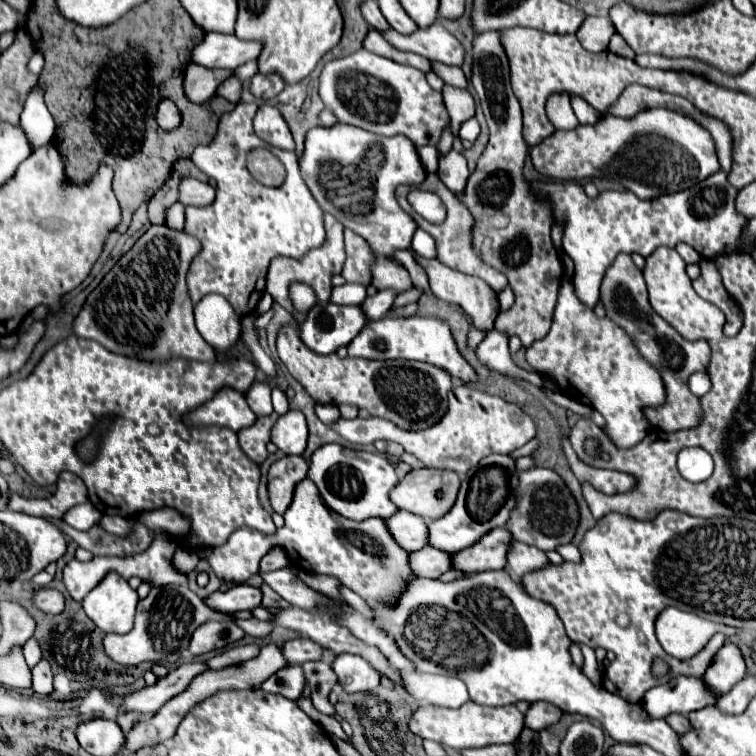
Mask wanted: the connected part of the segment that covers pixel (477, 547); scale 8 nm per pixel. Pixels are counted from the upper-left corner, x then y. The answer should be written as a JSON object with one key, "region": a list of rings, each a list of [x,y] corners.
{"region":[[[496,527],[488,531],[488,535],[480,539],[480,543],[474,543],[472,547],[466,547],[464,551],[458,551],[456,555],[452,555],[452,569],[464,575],[504,569],[510,539],[512,537],[504,527]]]}

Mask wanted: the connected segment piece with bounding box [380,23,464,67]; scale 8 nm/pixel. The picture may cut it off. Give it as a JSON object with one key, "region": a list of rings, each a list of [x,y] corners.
{"region":[[[434,23],[426,29],[416,29],[412,35],[400,35],[398,31],[380,31],[382,37],[400,51],[412,51],[426,59],[436,59],[446,65],[462,65],[464,49],[458,39],[442,25]]]}

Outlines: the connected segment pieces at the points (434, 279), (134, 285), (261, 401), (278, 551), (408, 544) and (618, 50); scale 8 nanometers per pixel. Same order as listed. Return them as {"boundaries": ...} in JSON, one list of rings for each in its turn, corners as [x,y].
{"boundaries":[[[[408,249],[414,259],[424,267],[428,279],[430,279],[430,289],[434,291],[434,295],[442,301],[448,301],[448,303],[456,303],[460,305],[472,319],[474,319],[474,327],[488,333],[490,329],[494,329],[494,319],[498,315],[498,297],[496,293],[492,291],[492,287],[488,287],[488,283],[484,283],[482,279],[478,277],[470,277],[470,275],[464,275],[460,271],[454,271],[450,267],[444,267],[444,263],[440,263],[438,259],[426,259],[426,257],[420,257],[418,253],[414,253],[412,249]]],[[[152,225],[134,247],[120,257],[120,261],[104,275],[100,285],[88,295],[84,307],[76,315],[72,323],[72,331],[76,337],[98,341],[112,353],[120,353],[130,359],[140,361],[170,361],[170,359],[196,359],[196,361],[216,361],[216,351],[208,345],[202,335],[196,331],[192,301],[186,289],[186,271],[190,267],[192,255],[200,251],[200,243],[184,233],[172,231],[164,225]]],[[[256,383],[252,385],[252,389],[246,393],[246,401],[250,405],[250,409],[262,417],[262,415],[270,415],[272,409],[272,399],[270,399],[270,391],[272,387],[268,383]]],[[[274,547],[260,561],[260,571],[272,571],[272,569],[282,569],[282,567],[286,567],[286,553],[282,547]]],[[[396,511],[396,515],[386,519],[386,527],[392,539],[396,539],[396,543],[400,543],[400,547],[404,547],[404,551],[408,553],[428,545],[428,527],[418,515],[412,515],[408,511]]],[[[614,33],[612,39],[610,39],[610,47],[608,47],[612,53],[620,55],[620,57],[628,57],[628,59],[634,59],[634,51],[628,47],[628,43],[618,35]]]]}

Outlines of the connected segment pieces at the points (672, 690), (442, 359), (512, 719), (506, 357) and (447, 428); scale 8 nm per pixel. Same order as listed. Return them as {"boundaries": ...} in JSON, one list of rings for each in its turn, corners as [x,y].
{"boundaries":[[[[674,677],[666,685],[652,687],[644,699],[644,711],[654,719],[664,719],[670,713],[688,715],[690,711],[698,711],[706,705],[716,703],[716,695],[708,691],[702,679],[696,677]]],[[[382,317],[378,321],[366,323],[366,327],[348,343],[348,357],[362,357],[362,359],[412,359],[412,361],[426,361],[446,369],[454,379],[464,383],[476,381],[474,369],[466,363],[466,359],[458,353],[454,337],[448,325],[434,317]]],[[[472,701],[464,703],[458,709],[442,709],[434,705],[420,705],[420,709],[410,719],[410,731],[420,735],[422,739],[432,739],[440,745],[452,749],[470,749],[470,747],[486,747],[492,743],[516,743],[520,731],[524,727],[524,715],[514,707],[482,707]]],[[[490,331],[484,337],[484,341],[476,349],[476,357],[488,371],[508,375],[508,377],[520,377],[520,379],[526,379],[526,381],[538,385],[538,387],[542,385],[542,379],[538,373],[526,371],[512,361],[512,357],[508,353],[508,337],[500,331]]],[[[454,385],[454,389],[448,395],[448,401],[450,405],[442,421],[424,431],[404,431],[380,417],[370,419],[340,417],[338,421],[330,423],[330,427],[334,427],[334,431],[340,433],[350,443],[368,445],[374,443],[376,439],[396,441],[408,453],[414,453],[420,461],[424,461],[424,465],[436,469],[450,469],[456,471],[460,477],[472,469],[477,469],[481,460],[493,453],[509,456],[510,451],[526,445],[536,433],[534,421],[518,405],[508,403],[502,397],[494,397],[478,389],[470,389],[466,385]]]]}

